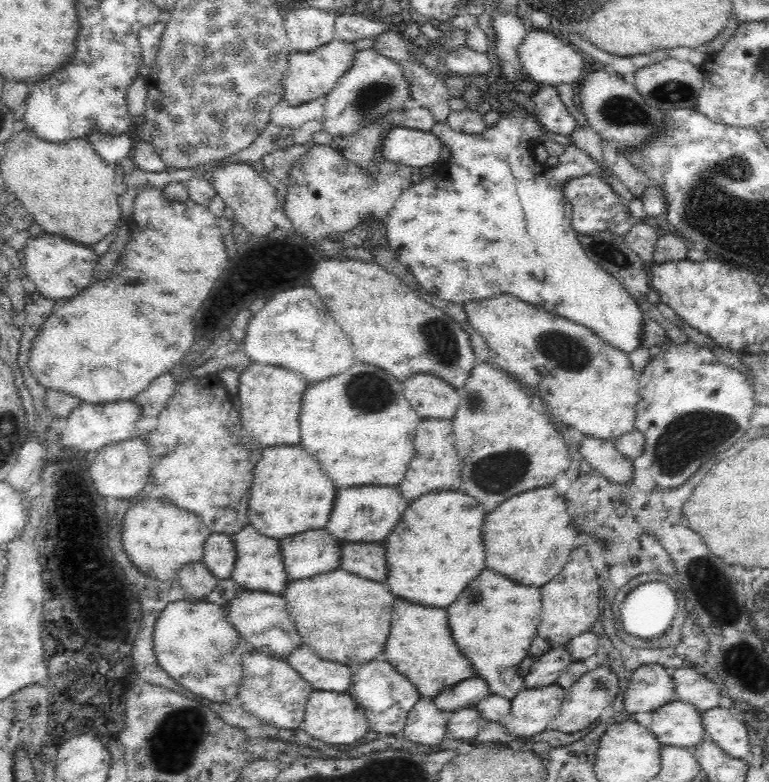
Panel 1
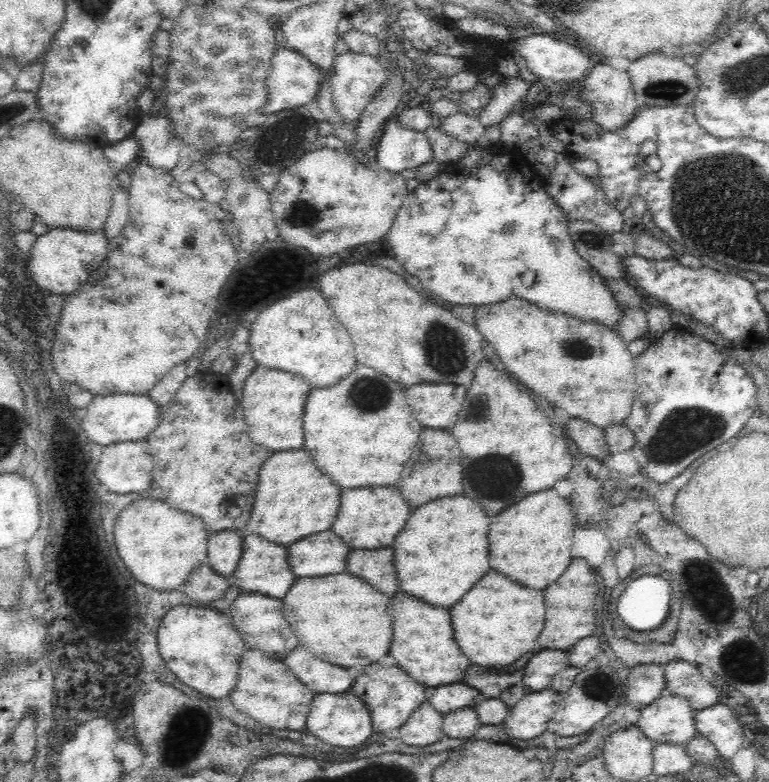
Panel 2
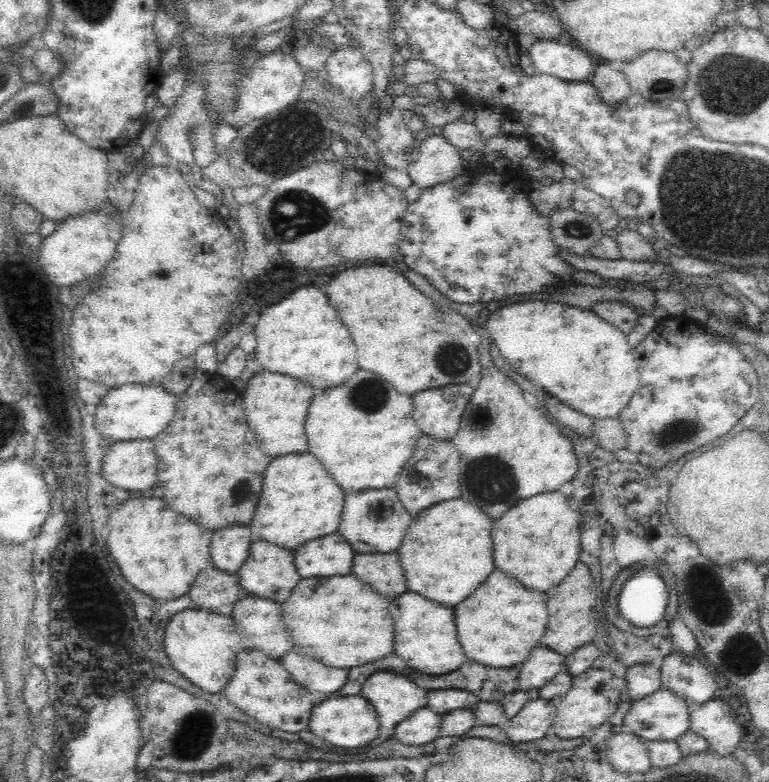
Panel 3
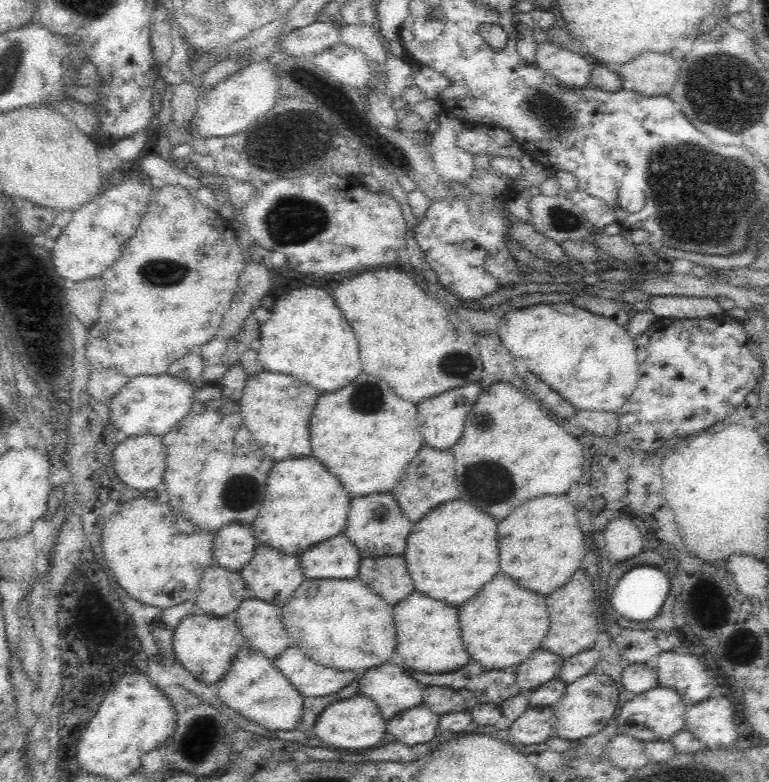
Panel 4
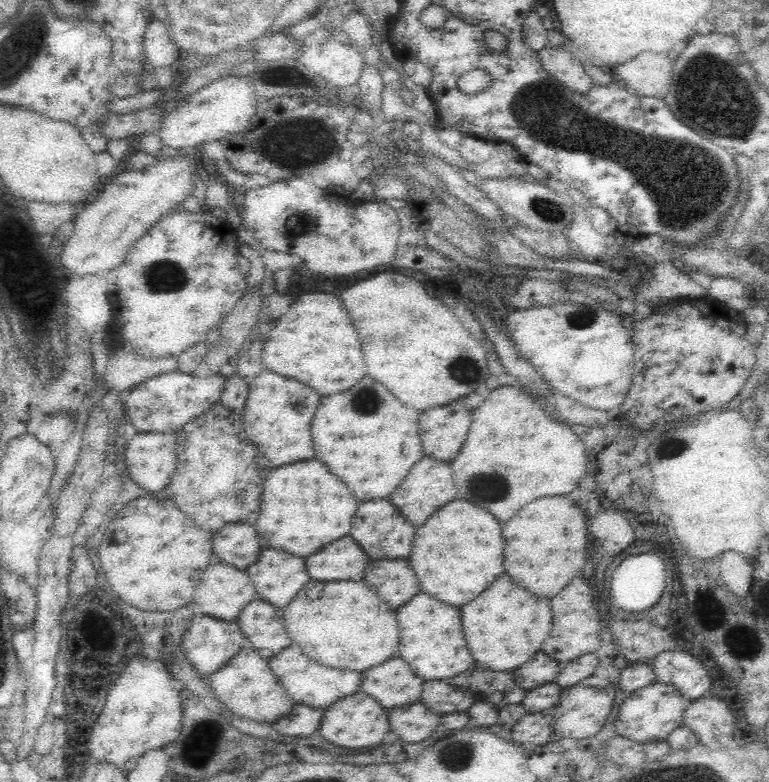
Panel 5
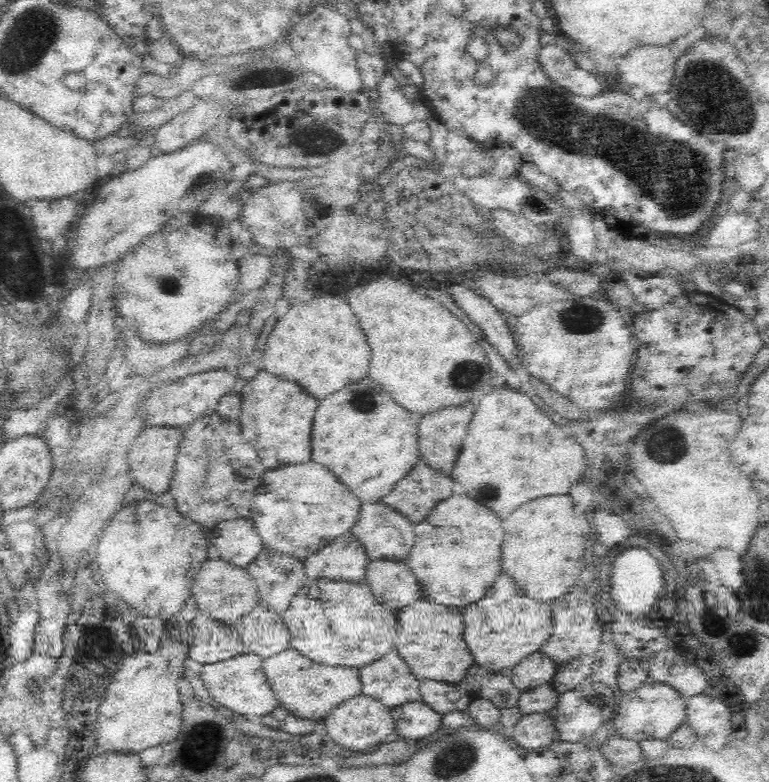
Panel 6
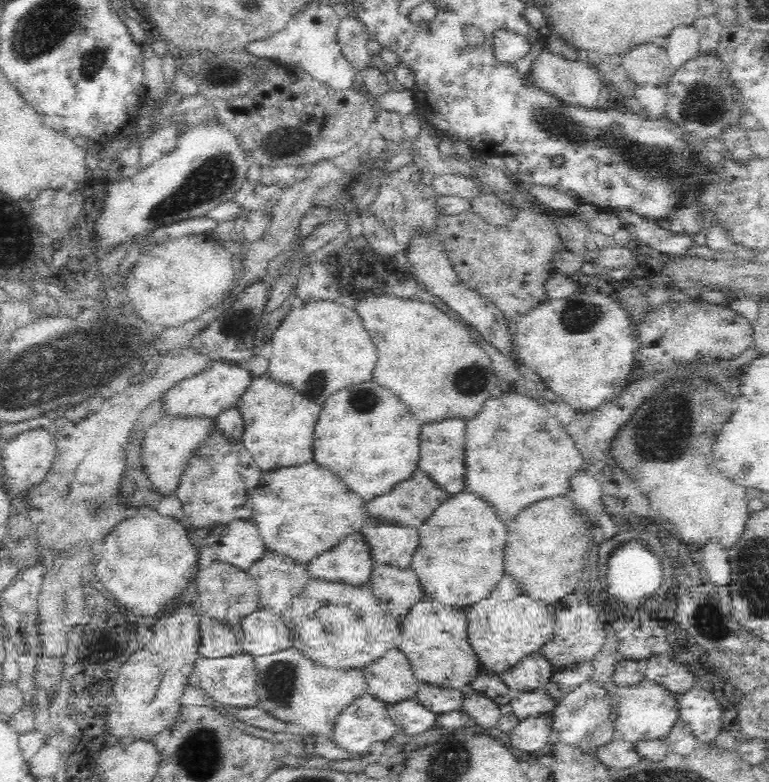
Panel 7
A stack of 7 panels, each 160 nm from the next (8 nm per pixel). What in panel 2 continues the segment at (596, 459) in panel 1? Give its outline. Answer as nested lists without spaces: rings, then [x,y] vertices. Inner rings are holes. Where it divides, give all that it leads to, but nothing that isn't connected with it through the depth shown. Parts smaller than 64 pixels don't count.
[[[569,416],[564,433],[578,445],[580,453],[594,457],[604,463],[609,458],[608,447],[604,442],[604,431],[581,418]]]

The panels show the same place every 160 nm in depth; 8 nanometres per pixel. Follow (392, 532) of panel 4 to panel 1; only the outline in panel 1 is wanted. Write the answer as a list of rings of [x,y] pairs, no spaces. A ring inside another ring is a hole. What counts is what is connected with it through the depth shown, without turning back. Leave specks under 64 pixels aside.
[[[360,486],[338,490],[334,500],[334,510],[330,514],[328,532],[344,542],[384,542],[392,528],[400,522],[408,502],[392,486]]]

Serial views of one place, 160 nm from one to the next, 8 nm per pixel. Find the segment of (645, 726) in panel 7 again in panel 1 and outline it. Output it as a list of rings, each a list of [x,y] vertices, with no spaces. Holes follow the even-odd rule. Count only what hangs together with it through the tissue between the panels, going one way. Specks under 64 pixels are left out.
[[[671,700],[651,712],[649,729],[661,745],[692,749],[706,738],[700,712],[680,700]]]

